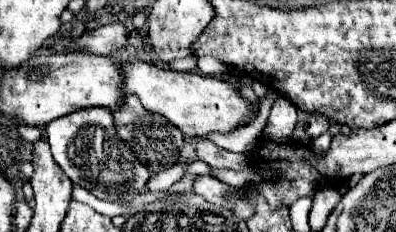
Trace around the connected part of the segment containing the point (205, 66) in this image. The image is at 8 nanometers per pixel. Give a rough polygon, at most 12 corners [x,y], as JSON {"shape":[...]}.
{"shape":[[197,58],[205,76],[223,76],[227,66],[215,58]]}

